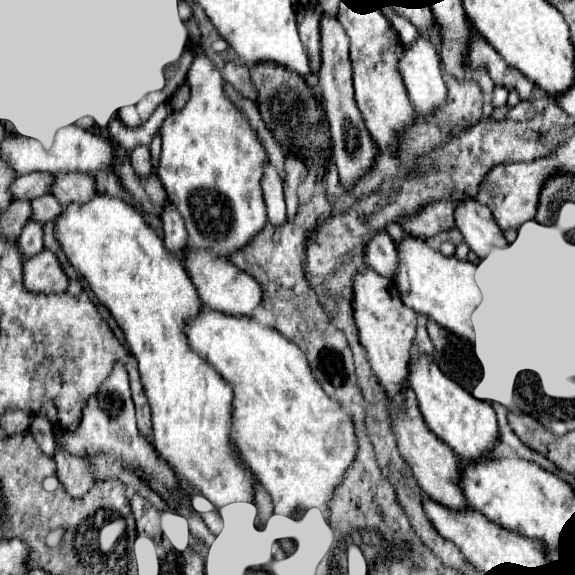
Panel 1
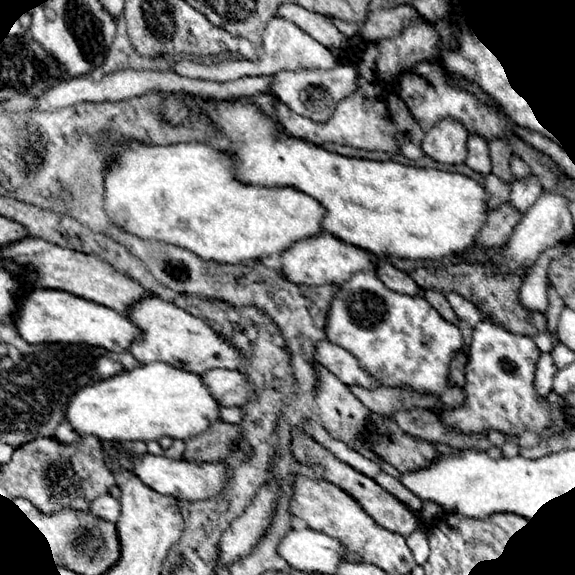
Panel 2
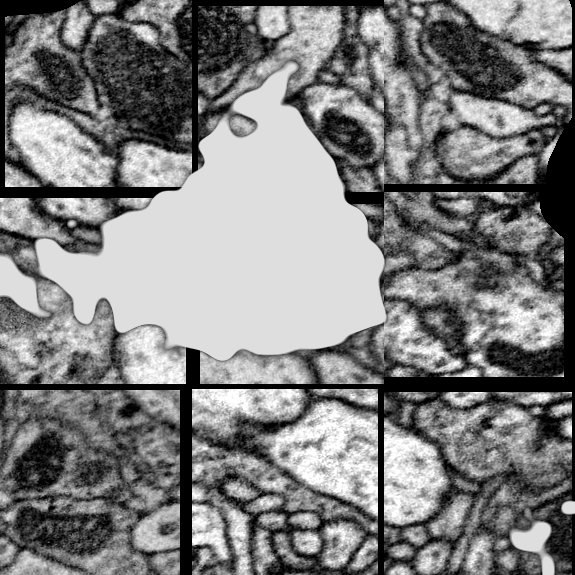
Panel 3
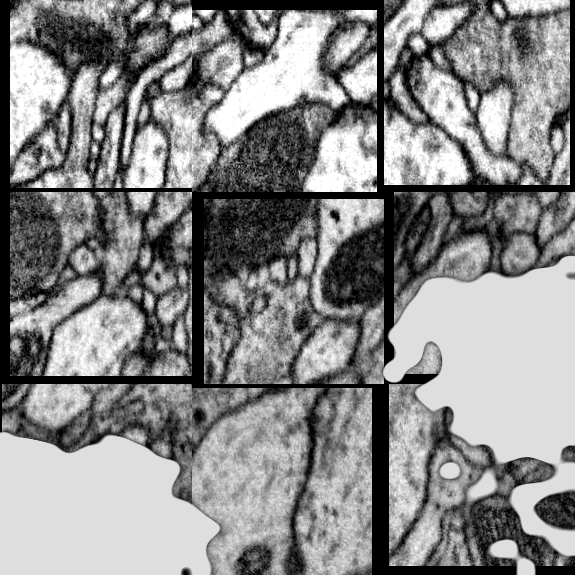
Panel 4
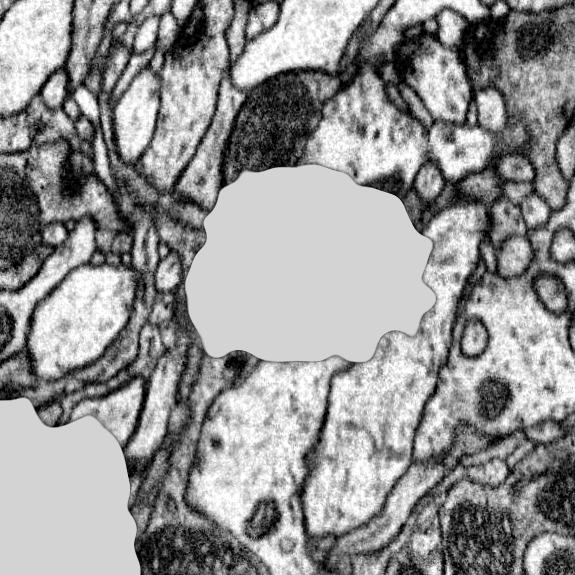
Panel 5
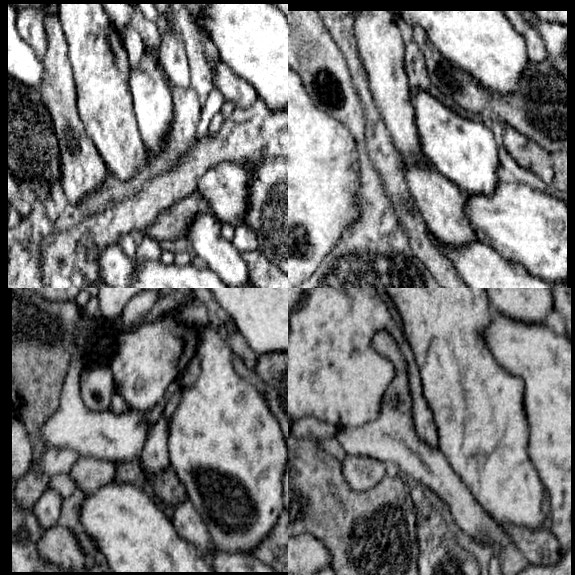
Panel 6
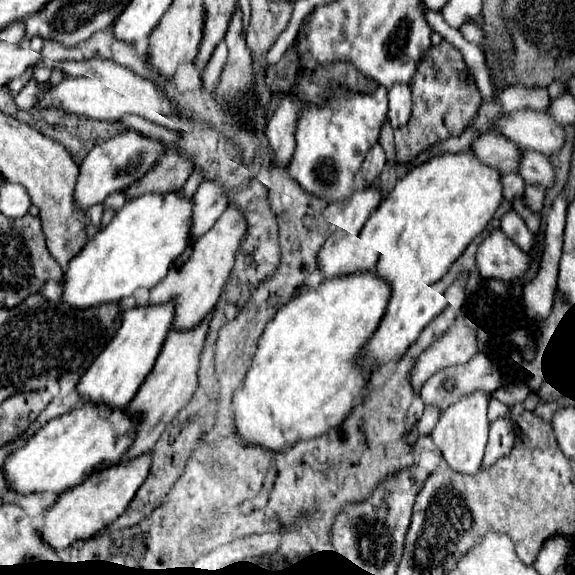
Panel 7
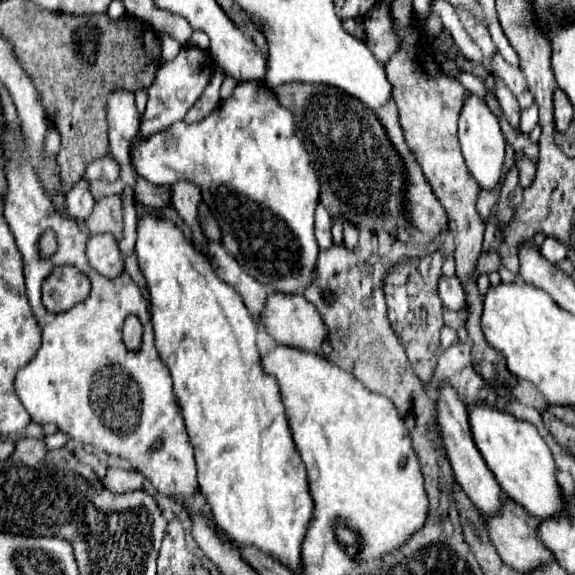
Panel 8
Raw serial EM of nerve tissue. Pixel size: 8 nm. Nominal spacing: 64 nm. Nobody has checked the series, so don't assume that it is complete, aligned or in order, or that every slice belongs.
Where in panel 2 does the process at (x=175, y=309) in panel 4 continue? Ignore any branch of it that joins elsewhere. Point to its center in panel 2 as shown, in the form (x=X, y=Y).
(x=232, y=387)

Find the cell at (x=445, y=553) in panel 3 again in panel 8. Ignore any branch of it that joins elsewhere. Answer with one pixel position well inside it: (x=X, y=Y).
(x=105, y=168)

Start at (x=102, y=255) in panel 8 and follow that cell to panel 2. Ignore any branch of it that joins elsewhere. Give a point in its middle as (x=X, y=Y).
(x=445, y=142)

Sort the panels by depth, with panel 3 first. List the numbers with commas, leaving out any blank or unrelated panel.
3, 7, 2, 1, 6, 5, 8, 4

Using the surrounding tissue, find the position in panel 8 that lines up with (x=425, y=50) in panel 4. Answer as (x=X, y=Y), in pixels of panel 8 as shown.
(x=187, y=42)

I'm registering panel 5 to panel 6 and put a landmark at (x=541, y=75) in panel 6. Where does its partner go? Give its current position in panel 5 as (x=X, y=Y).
(x=25, y=352)

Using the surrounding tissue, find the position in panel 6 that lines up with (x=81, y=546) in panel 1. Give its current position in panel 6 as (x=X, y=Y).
(x=364, y=545)

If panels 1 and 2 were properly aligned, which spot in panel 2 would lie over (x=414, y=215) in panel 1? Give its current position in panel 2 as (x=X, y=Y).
(x=212, y=440)

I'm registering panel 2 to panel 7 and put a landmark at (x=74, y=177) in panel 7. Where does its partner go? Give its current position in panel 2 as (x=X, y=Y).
(x=163, y=495)

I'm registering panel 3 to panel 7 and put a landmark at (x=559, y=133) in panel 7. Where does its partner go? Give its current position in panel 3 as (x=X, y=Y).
(x=484, y=557)

